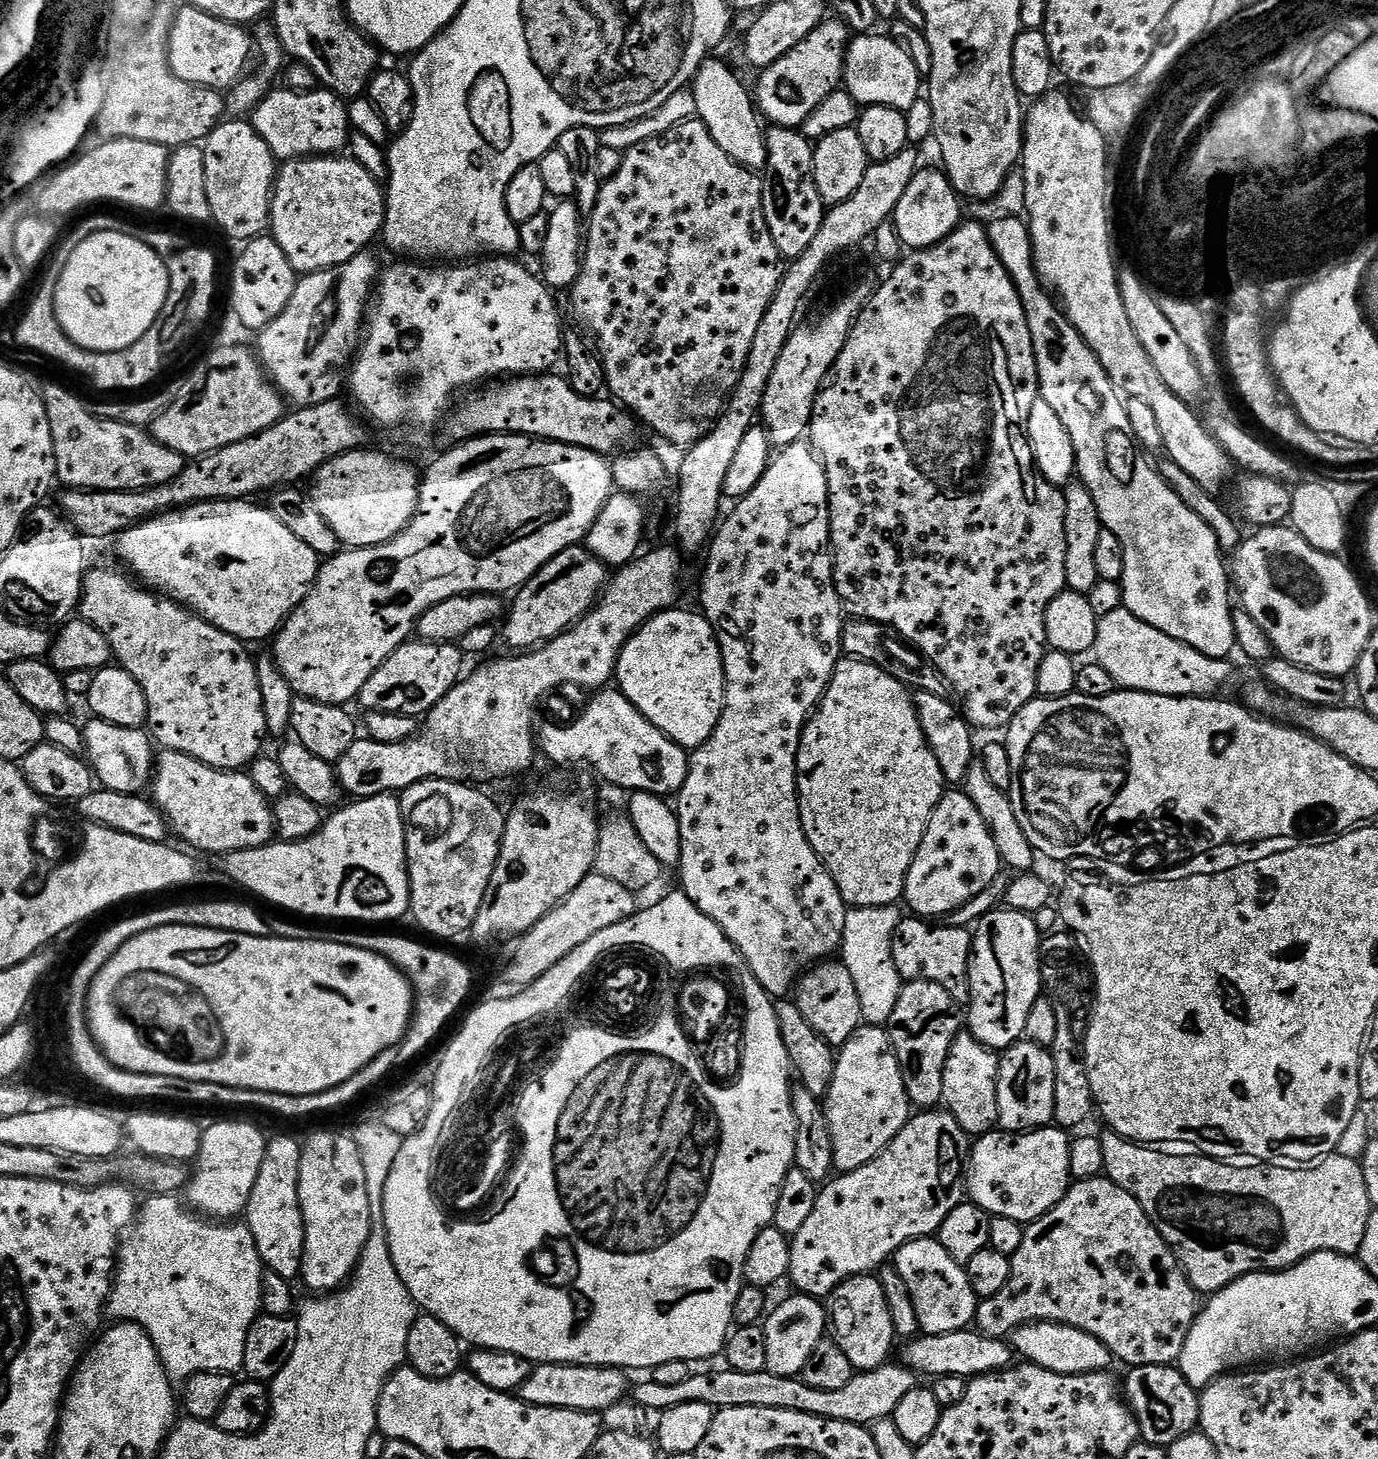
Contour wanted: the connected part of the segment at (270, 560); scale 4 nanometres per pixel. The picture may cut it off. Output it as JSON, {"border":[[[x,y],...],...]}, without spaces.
{"border":[[[251,499],[203,500],[200,504],[164,512],[120,533],[114,544],[125,564],[123,567],[143,587],[184,605],[188,611],[242,642],[275,637],[311,591],[322,563],[321,557],[316,556],[302,538],[290,534],[267,506],[259,508]]]}

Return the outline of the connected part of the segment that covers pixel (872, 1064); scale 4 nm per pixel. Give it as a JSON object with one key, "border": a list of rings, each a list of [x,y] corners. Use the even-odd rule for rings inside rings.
{"border":[[[861,1023],[835,1059],[833,1080],[822,1103],[834,1138],[835,1171],[843,1174],[858,1170],[882,1155],[892,1139],[907,1126],[914,1106],[906,1094],[902,1066],[888,1037],[887,1027]]]}

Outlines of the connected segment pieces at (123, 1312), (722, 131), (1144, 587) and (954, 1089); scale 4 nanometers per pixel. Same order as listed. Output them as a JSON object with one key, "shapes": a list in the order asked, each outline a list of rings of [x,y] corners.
{"shapes":[[[[152,1196],[148,1200],[145,1206],[143,1203],[139,1209],[138,1219],[131,1229],[130,1235],[118,1249],[118,1267],[114,1272],[112,1297],[108,1300],[107,1315],[109,1317],[112,1315],[113,1321],[137,1324],[142,1326],[142,1330],[146,1330],[150,1342],[154,1342],[154,1346],[158,1350],[158,1358],[162,1362],[169,1380],[173,1382],[189,1380],[191,1376],[196,1376],[199,1372],[239,1373],[244,1366],[246,1334],[250,1334],[250,1326],[262,1312],[260,1303],[262,1302],[262,1282],[266,1269],[264,1263],[260,1261],[254,1234],[250,1234],[248,1225],[244,1222],[213,1222],[211,1219],[189,1210],[185,1201],[176,1196]]],[[[717,58],[704,61],[696,77],[692,79],[690,91],[696,103],[696,116],[710,130],[710,138],[730,154],[734,162],[743,168],[763,169],[768,152],[764,148],[765,129],[760,128],[762,117],[754,103],[753,93]]],[[[1008,216],[989,223],[987,229],[1002,266],[1006,266],[1018,290],[1022,310],[1026,314],[1026,326],[1030,326],[1040,379],[1039,399],[1044,400],[1046,406],[1051,406],[1062,426],[1066,426],[1066,434],[1070,434],[1070,442],[1074,442],[1079,483],[1090,490],[1090,498],[1094,498],[1094,506],[1098,506],[1101,525],[1113,532],[1118,542],[1122,542],[1122,550],[1126,554],[1126,570],[1122,581],[1124,607],[1130,614],[1142,618],[1142,622],[1186,642],[1206,657],[1227,659],[1236,648],[1232,618],[1234,592],[1230,587],[1230,568],[1223,560],[1225,557],[1214,530],[1210,530],[1210,526],[1206,526],[1206,522],[1202,522],[1202,518],[1198,518],[1198,514],[1194,514],[1194,510],[1190,510],[1190,506],[1186,506],[1186,502],[1182,502],[1182,498],[1170,490],[1153,465],[1151,468],[1142,457],[1136,456],[1138,445],[1130,430],[1130,418],[1124,409],[1125,401],[1110,382],[1106,370],[1102,370],[1102,362],[1098,362],[1090,346],[1064,315],[1061,305],[1041,284],[1032,257],[1032,235],[1028,232],[1027,223],[1019,216]]],[[[964,1030],[957,1036],[954,1046],[950,1046],[950,1054],[948,1055],[948,1061],[946,1062],[946,1070],[944,1071],[944,1099],[942,1101],[943,1107],[955,1118],[958,1122],[958,1126],[962,1126],[964,1133],[969,1138],[979,1138],[986,1133],[993,1131],[1000,1123],[1000,1115],[998,1114],[998,1074],[1000,1073],[1000,1056],[997,1055],[993,1049],[988,1048],[982,1042],[978,1042],[978,1038],[974,1038],[972,1033]]]]}

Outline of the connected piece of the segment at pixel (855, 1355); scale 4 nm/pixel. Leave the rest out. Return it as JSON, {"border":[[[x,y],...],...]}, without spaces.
{"border":[[[872,1274],[851,1276],[833,1290],[830,1303],[831,1339],[835,1340],[842,1354],[850,1358],[857,1372],[869,1372],[889,1363],[892,1343],[897,1343],[898,1337],[879,1279]]]}

